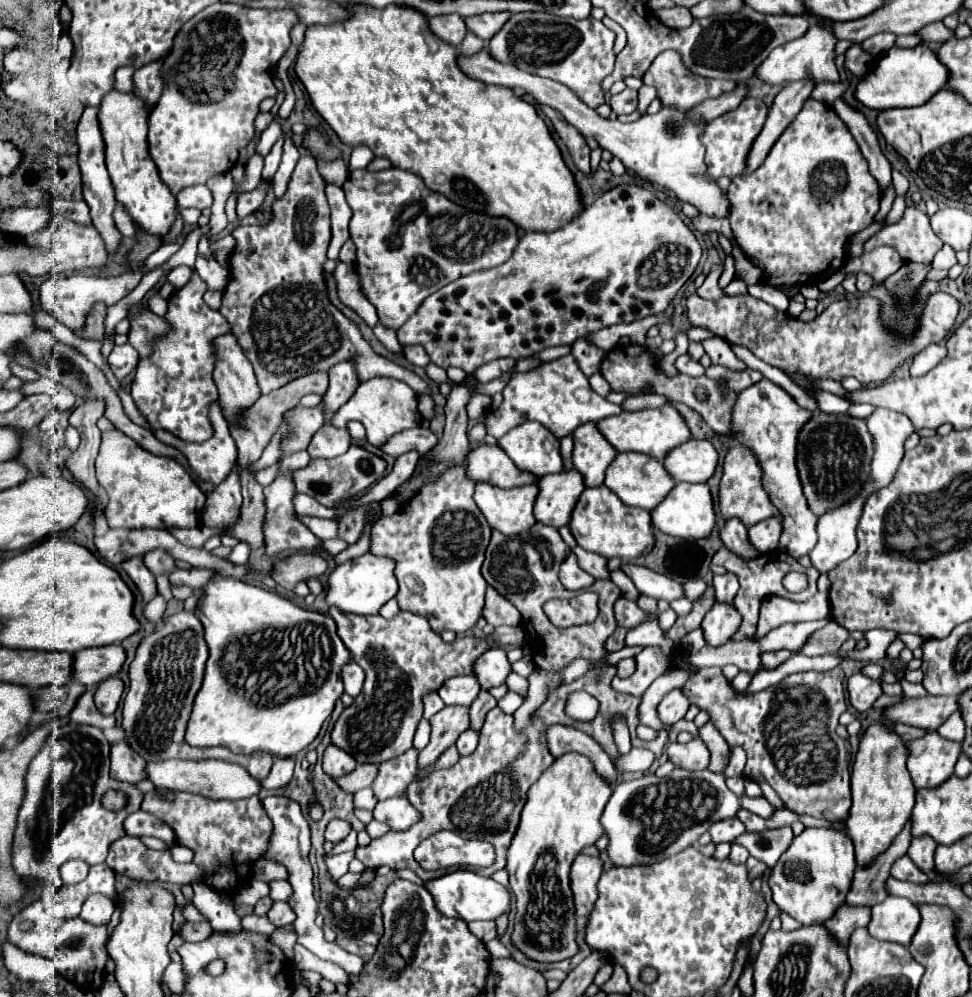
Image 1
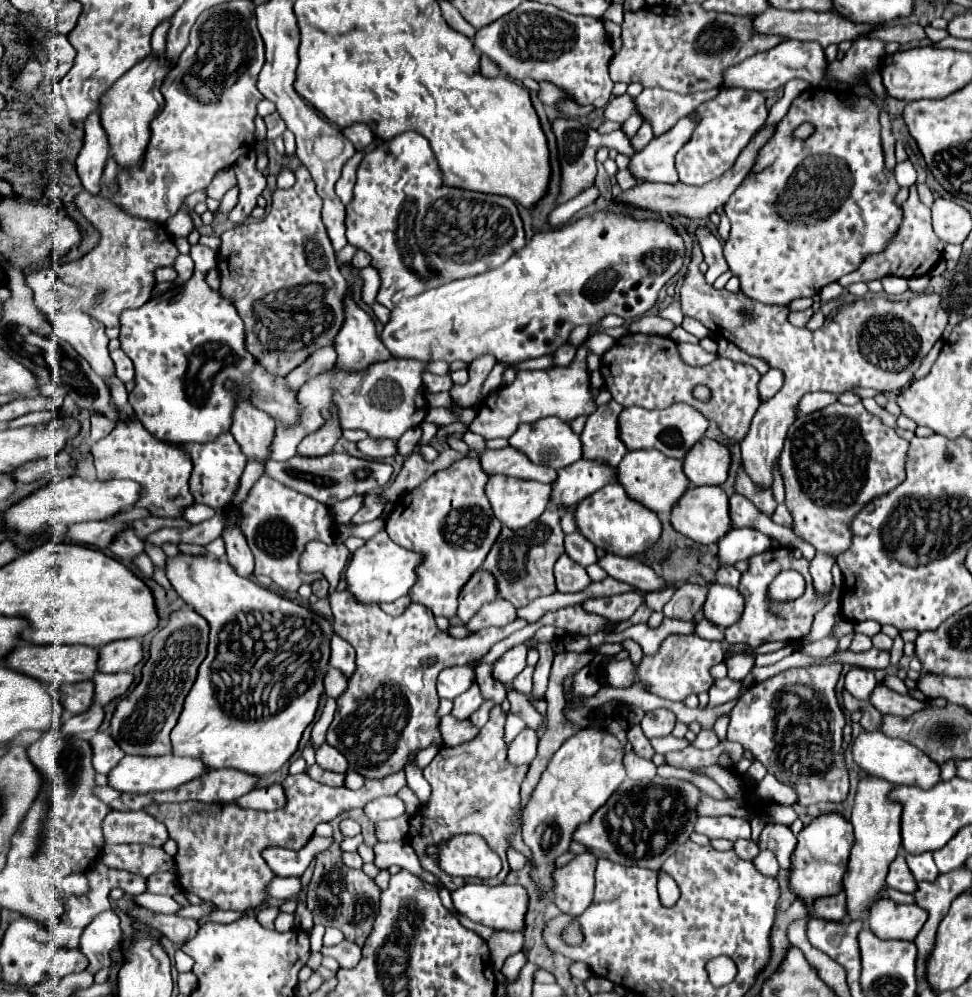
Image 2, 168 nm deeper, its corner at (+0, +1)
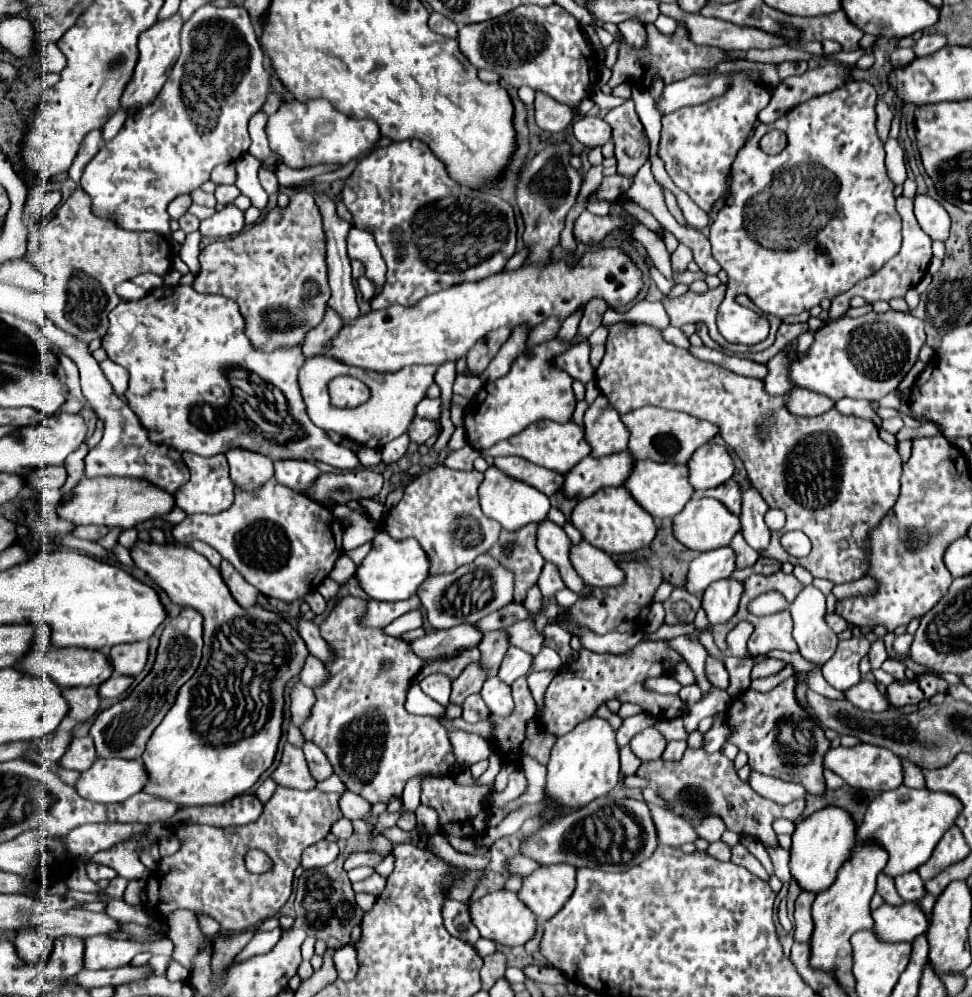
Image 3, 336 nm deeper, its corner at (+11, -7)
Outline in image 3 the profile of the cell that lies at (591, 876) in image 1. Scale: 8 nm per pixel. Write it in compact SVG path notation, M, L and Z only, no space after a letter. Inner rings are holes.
M569 865L539 867L523 877L519 899L535 913L537 919L551 919L569 899L575 887L575 869Z

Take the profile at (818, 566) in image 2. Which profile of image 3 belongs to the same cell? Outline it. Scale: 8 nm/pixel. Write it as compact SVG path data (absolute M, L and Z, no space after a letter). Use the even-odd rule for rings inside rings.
M807 585L799 597L789 605L793 615L793 637L799 645L799 653L813 665L823 665L833 657L837 649L837 635L825 623L825 595Z

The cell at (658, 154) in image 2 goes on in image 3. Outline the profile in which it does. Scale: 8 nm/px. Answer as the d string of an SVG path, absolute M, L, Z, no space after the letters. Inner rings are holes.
M611 175L611 177L603 177L601 185L589 195L589 203L593 201L613 201L617 199L619 191L625 191L631 185L633 179L621 177L621 175Z

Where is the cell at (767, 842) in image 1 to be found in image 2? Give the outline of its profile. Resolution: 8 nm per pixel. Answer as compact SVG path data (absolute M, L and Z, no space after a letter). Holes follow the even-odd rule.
M768 823L758 837L758 847L760 847L760 851L770 849L776 855L780 869L788 871L790 869L790 855L792 855L792 849L796 847L796 837L788 825Z

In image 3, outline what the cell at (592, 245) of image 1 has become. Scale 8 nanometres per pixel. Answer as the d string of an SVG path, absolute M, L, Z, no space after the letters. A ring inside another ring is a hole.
M619 249L587 253L581 263L571 269L563 261L551 261L547 267L525 265L517 271L497 273L477 283L461 283L461 287L449 287L437 295L427 295L413 307L393 305L381 311L369 311L353 323L343 325L329 341L323 355L377 373L393 373L415 363L443 365L465 357L483 335L497 327L515 327L521 323L535 327L551 315L563 321L579 305L587 305L591 297L603 297L609 307L625 305L637 297L641 285L641 271Z

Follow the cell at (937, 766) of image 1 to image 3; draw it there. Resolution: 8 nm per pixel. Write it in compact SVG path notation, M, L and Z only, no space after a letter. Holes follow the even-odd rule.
M859 743L855 747L831 747L823 755L823 767L837 773L839 777L845 779L847 785L855 789L871 789L871 791L885 791L885 789L895 789L903 783L903 771L901 771L901 761L897 755L891 751L885 751L883 747L869 745L869 743Z

